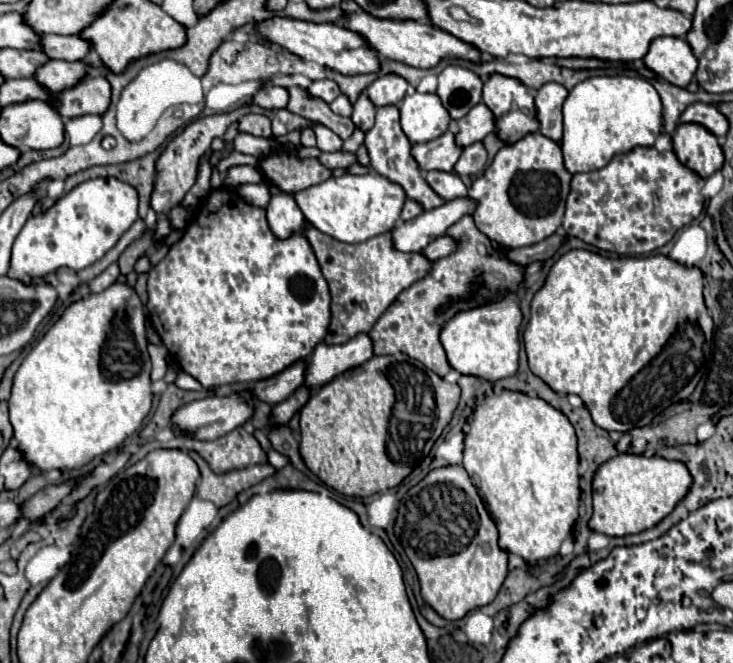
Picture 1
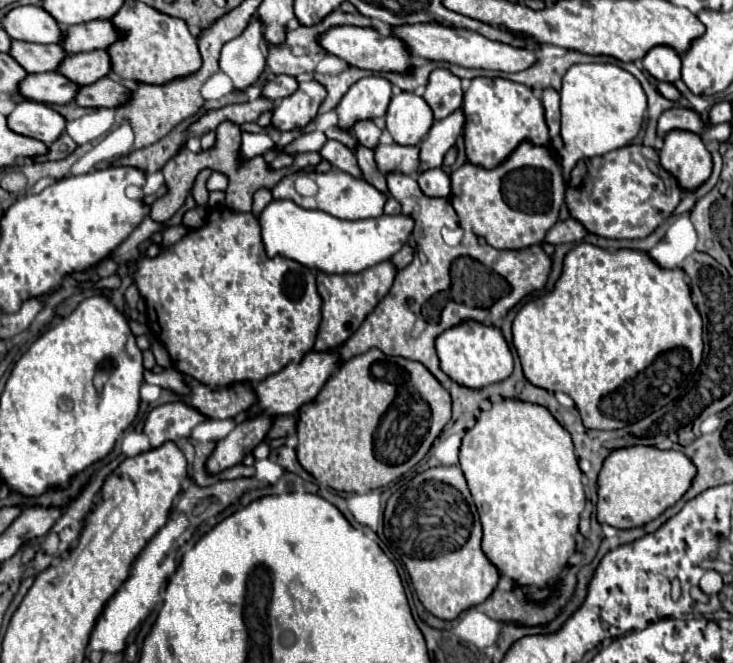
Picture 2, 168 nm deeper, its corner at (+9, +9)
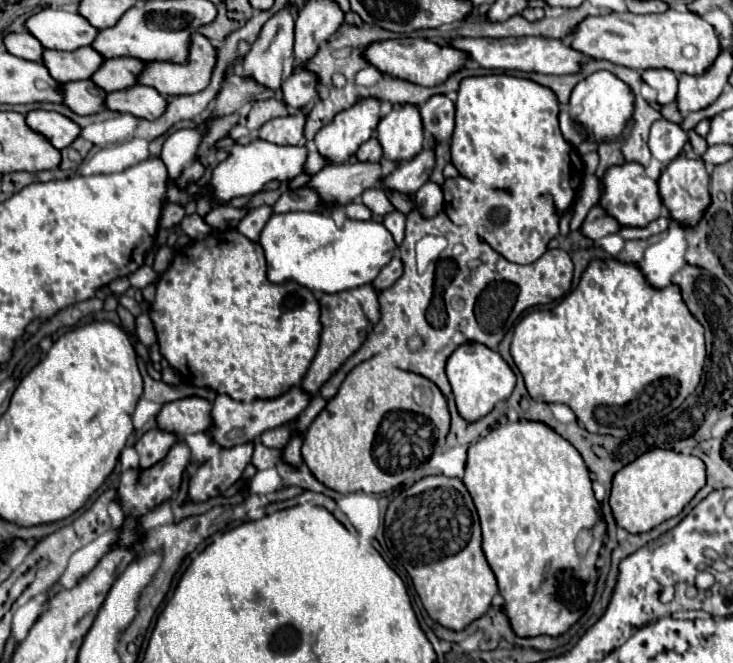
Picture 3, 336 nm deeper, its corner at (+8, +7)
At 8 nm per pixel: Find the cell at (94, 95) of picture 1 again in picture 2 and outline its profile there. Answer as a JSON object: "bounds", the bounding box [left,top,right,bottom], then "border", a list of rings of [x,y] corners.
{"bounds":[75,77,129,107],"border":[[[101,77],[95,81],[95,85],[83,85],[79,87],[79,93],[75,95],[75,103],[79,107],[117,107],[125,103],[129,97],[129,89],[125,85],[119,85],[111,81],[109,77]]]}

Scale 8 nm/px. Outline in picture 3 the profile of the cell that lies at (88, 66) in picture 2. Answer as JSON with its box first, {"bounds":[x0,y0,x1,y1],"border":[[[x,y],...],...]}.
{"bounds":[92,57,146,93],"border":[[[132,57],[106,59],[102,67],[92,75],[92,81],[98,87],[102,87],[106,93],[124,91],[138,83],[138,77],[144,71],[144,67],[146,67],[144,61]]]}

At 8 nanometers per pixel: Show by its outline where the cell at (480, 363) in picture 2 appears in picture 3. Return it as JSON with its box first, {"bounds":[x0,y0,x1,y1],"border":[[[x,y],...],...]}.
{"bounds":[446,343,516,423],"border":[[[476,343],[462,345],[450,355],[450,359],[446,363],[446,375],[448,375],[448,381],[450,381],[454,397],[456,397],[458,413],[470,423],[486,417],[494,409],[496,403],[506,401],[510,397],[510,393],[514,391],[514,383],[516,383],[512,369],[506,365],[506,361],[500,357],[500,353],[492,351],[484,345],[476,345]]]}

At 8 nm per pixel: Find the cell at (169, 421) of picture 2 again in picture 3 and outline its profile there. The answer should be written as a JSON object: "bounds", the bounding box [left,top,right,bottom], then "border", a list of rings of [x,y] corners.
{"bounds":[134,429,178,469],"border":[[[152,429],[152,431],[144,433],[142,439],[134,445],[134,449],[138,451],[138,457],[140,457],[138,469],[148,469],[148,467],[156,465],[160,459],[164,459],[164,455],[168,455],[168,451],[176,439],[178,437],[174,433],[166,433],[160,429]]]}

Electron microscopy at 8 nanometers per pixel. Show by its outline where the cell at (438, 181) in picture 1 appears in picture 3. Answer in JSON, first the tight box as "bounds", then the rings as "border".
{"bounds":[414,181,444,217],"border":[[[428,181],[424,183],[416,195],[414,195],[414,201],[416,201],[416,209],[420,211],[420,215],[424,217],[434,217],[442,211],[442,205],[444,205],[444,197],[442,197],[442,189],[440,185]]]}

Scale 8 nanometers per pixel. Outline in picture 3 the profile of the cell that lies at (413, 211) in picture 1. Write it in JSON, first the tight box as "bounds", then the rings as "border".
{"bounds":[384,211,406,245],"border":[[[400,211],[388,213],[388,215],[384,217],[384,227],[392,233],[396,245],[400,245],[402,239],[404,239],[404,221],[406,221],[406,217],[404,217]]]}

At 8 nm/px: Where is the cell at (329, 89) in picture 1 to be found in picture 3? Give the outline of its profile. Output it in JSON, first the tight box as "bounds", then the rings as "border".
{"bounds":[258,115,304,145],"border":[[[288,115],[268,121],[260,131],[258,137],[276,145],[302,145],[304,143],[304,115]]]}

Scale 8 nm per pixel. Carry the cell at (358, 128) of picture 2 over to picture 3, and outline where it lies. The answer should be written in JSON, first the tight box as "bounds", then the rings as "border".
{"bounds":[356,137,382,163],"border":[[[370,137],[366,143],[362,143],[356,157],[358,157],[358,161],[366,161],[366,163],[380,163],[382,161],[382,147],[380,147],[378,139]]]}

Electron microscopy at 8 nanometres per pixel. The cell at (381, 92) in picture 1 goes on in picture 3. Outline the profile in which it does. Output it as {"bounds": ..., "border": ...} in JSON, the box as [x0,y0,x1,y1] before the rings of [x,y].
{"bounds":[314,99,380,165],"border":[[[362,99],[354,107],[338,113],[332,123],[324,125],[314,143],[318,153],[332,165],[342,165],[358,147],[374,135],[380,121],[380,101]]]}

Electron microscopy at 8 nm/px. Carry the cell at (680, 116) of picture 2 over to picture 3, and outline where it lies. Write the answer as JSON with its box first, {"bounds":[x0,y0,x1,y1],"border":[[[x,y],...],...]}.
{"bounds":[648,119,688,165],"border":[[[658,119],[650,127],[650,137],[648,137],[648,149],[654,159],[660,163],[668,165],[678,153],[682,151],[684,143],[688,141],[688,133],[680,129],[680,125],[670,123],[666,119]]]}

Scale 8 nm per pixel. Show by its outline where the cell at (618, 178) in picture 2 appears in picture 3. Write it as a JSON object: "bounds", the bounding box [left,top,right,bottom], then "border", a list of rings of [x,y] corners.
{"bounds":[600,163,662,227],"border":[[[622,163],[618,167],[608,169],[604,181],[600,183],[602,197],[600,205],[616,217],[624,227],[646,227],[650,221],[658,219],[662,211],[662,199],[658,195],[658,185],[650,177],[646,177],[644,167],[638,163]]]}

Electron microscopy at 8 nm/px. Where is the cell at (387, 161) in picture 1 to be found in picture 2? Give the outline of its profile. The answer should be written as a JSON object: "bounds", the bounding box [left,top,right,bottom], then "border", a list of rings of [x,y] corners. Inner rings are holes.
{"bounds":[339,173,551,389],"border":[[[387,173],[387,189],[401,203],[403,215],[409,215],[409,217],[415,219],[415,229],[413,229],[411,239],[409,239],[409,245],[415,249],[415,257],[405,269],[397,271],[391,291],[383,297],[383,301],[379,301],[379,305],[373,309],[373,313],[367,315],[363,325],[341,345],[339,355],[341,355],[341,361],[347,361],[347,359],[351,359],[355,355],[365,353],[371,347],[377,347],[387,355],[399,355],[399,357],[407,357],[407,359],[423,363],[435,375],[435,379],[445,389],[449,389],[451,379],[439,367],[439,357],[435,353],[435,337],[439,333],[443,333],[445,329],[449,329],[449,327],[453,327],[453,325],[457,325],[461,321],[467,321],[467,319],[477,319],[477,321],[481,321],[485,325],[497,325],[499,319],[513,305],[517,305],[529,291],[541,289],[545,285],[549,269],[551,269],[551,259],[549,259],[549,255],[545,255],[541,245],[531,245],[531,247],[523,247],[523,249],[495,249],[495,247],[491,247],[487,243],[481,245],[479,237],[473,231],[465,233],[463,241],[457,247],[449,247],[441,239],[441,227],[443,225],[455,227],[459,223],[459,217],[457,217],[453,205],[447,199],[443,199],[443,197],[427,197],[419,189],[417,181],[411,175],[403,175],[403,173]],[[465,257],[467,257],[465,273],[461,271],[461,275],[457,279],[459,283],[453,285],[455,277],[451,275],[451,267],[453,267],[453,263],[457,259],[465,259]]]}

